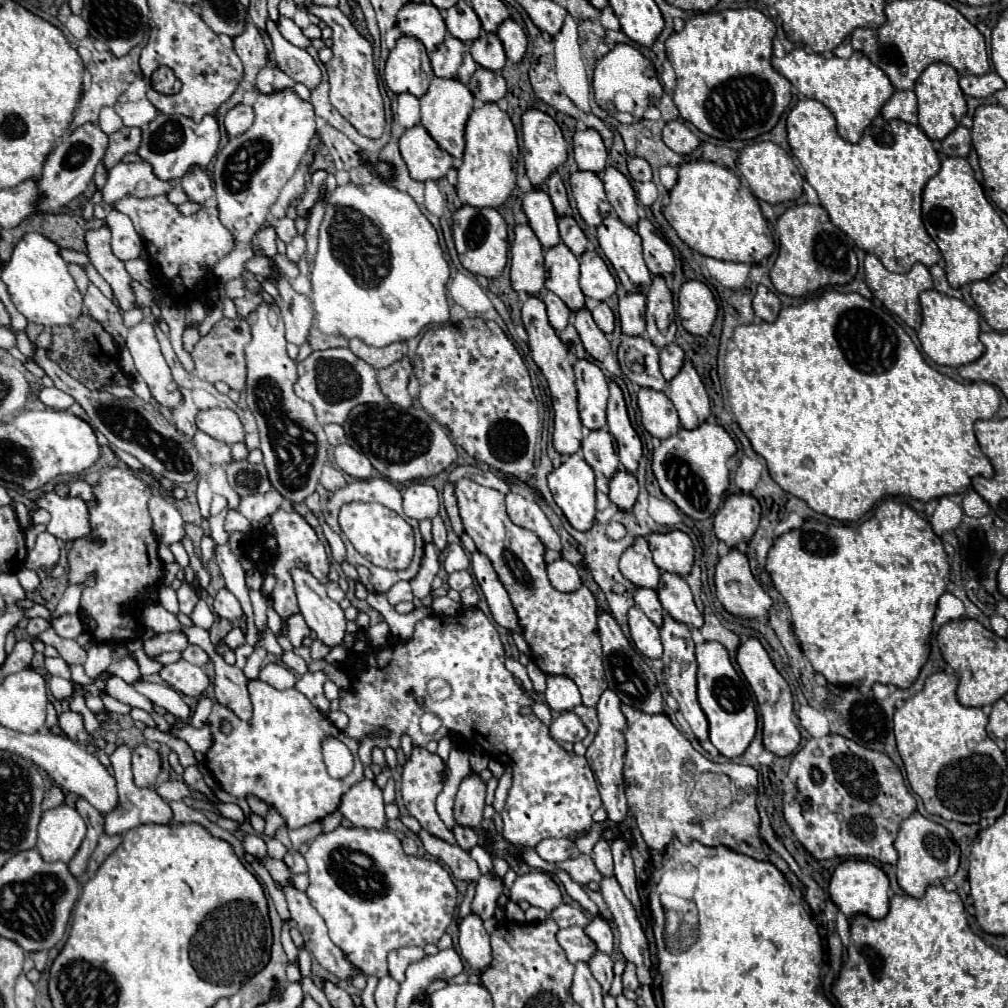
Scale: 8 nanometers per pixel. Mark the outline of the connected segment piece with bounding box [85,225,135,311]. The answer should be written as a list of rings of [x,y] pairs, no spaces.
[[[101,225],[99,229],[89,229],[85,233],[85,245],[87,245],[87,255],[97,273],[111,285],[115,297],[119,299],[119,305],[123,311],[133,309],[133,291],[129,287],[131,277],[125,271],[125,265],[113,257],[111,247],[109,247],[111,231],[107,225]]]

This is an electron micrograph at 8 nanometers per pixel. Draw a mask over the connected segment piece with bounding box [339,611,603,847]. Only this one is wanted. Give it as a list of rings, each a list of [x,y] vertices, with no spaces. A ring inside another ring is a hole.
[[[463,611],[455,617],[441,617],[431,615],[415,623],[415,633],[409,641],[397,641],[391,647],[375,649],[369,655],[363,655],[363,671],[355,673],[353,685],[349,691],[339,691],[341,711],[349,717],[349,725],[345,733],[353,737],[355,741],[361,741],[359,745],[359,759],[365,765],[371,765],[371,749],[373,747],[399,747],[399,733],[407,733],[413,739],[413,745],[425,747],[431,739],[439,741],[443,735],[455,735],[463,741],[463,745],[479,745],[487,755],[497,757],[501,763],[513,767],[513,785],[509,789],[505,809],[501,813],[505,827],[503,837],[511,845],[523,845],[523,847],[535,847],[543,839],[549,837],[569,837],[583,833],[593,823],[593,813],[603,805],[597,781],[589,769],[589,763],[585,757],[567,753],[553,737],[549,737],[549,729],[533,715],[523,717],[519,715],[519,709],[533,703],[529,695],[525,695],[523,689],[515,683],[513,673],[505,667],[505,649],[499,641],[497,629],[491,625],[491,621],[481,611]],[[435,677],[441,677],[451,685],[451,697],[445,701],[435,701],[427,693],[427,683]],[[417,697],[425,699],[425,707],[419,707],[415,703]],[[425,713],[437,713],[441,719],[441,729],[435,735],[425,735],[419,727],[419,719]],[[377,729],[387,729],[387,737],[373,737]]]

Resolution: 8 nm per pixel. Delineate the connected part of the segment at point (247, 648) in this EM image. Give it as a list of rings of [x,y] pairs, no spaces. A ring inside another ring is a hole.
[[[243,643],[243,645],[235,649],[235,665],[239,667],[239,669],[243,669],[243,667],[245,667],[245,663],[247,663],[247,657],[249,657],[249,655],[253,653],[253,650],[254,647],[251,645],[247,645],[247,643]]]

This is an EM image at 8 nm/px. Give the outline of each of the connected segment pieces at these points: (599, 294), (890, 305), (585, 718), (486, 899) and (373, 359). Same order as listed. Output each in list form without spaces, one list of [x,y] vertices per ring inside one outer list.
[[[595,249],[585,251],[579,257],[579,261],[581,261],[581,289],[585,297],[607,301],[615,293],[617,285],[605,261],[599,257]]]
[[[867,253],[865,257],[865,275],[867,275],[867,287],[871,289],[871,293],[889,309],[893,311],[897,317],[901,317],[911,329],[919,329],[921,325],[921,303],[919,303],[919,293],[925,289],[933,289],[933,279],[929,269],[923,263],[915,263],[913,269],[905,275],[899,273],[891,273],[883,267],[883,263],[879,261],[877,255]]]
[[[577,705],[577,709],[573,709],[573,713],[577,713],[577,715],[579,715],[579,719],[581,719],[581,721],[587,725],[587,729],[589,729],[589,735],[583,739],[583,745],[585,745],[585,747],[589,747],[589,745],[593,743],[593,739],[595,739],[595,733],[597,733],[597,729],[599,729],[597,711],[595,711],[595,707]]]
[[[493,873],[493,877],[481,875],[477,881],[477,895],[471,905],[471,913],[477,913],[483,921],[491,919],[495,915],[497,897],[503,891],[503,879]]]
[[[349,339],[349,349],[375,369],[389,367],[391,363],[403,357],[403,343],[391,343],[387,347],[371,347],[365,345],[361,339]]]

